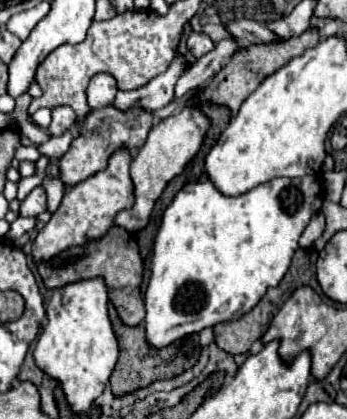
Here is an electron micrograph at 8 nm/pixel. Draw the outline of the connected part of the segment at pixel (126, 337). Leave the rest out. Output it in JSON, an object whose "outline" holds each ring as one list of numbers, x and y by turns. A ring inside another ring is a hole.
{"outline":[[109,306,109,318,111,318,111,324,113,324,113,330,115,330,115,336,119,340,119,360,117,360,117,368,113,370,113,376,111,376,111,388,113,388,113,394,127,394,127,392,133,392,137,388,143,388,147,384,151,384,153,380,157,378,171,378,171,376,177,376,181,374,179,370,187,370,187,358,189,358,189,368,197,362,199,358,199,352,201,352,201,346,199,346,199,334,191,334,189,336,189,354,187,354,187,338,181,338,165,348,153,348,147,338,145,338,145,326,139,324,139,326,127,326,127,324,121,324,117,312,113,306]]}

